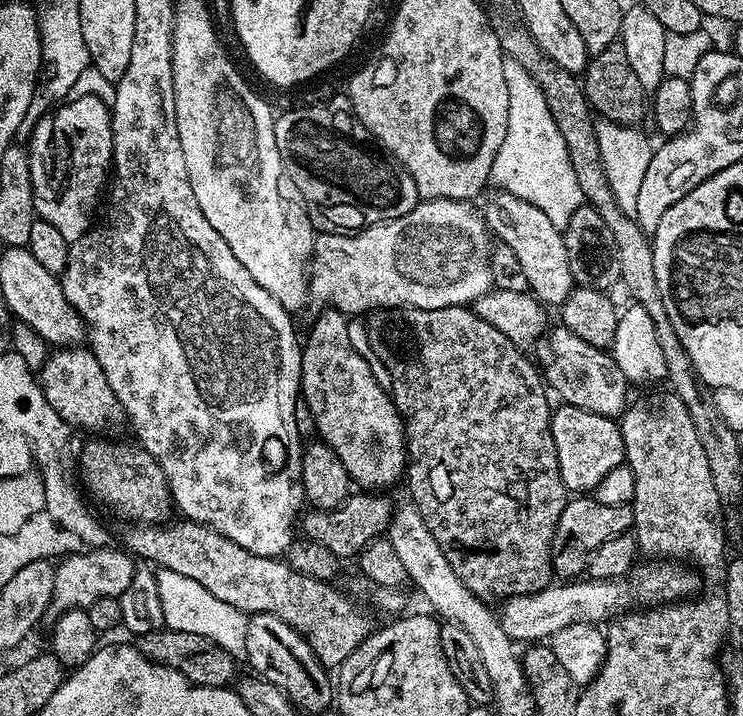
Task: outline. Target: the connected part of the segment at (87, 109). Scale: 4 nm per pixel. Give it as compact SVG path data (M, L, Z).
M78 96L61 103L59 107L43 116L30 130L32 136L26 140L30 158L30 178L34 190L34 206L39 219L50 222L58 234L68 241L82 238L93 227L92 215L96 203L101 203L102 193L110 180L112 168L112 113L109 105L99 96Z

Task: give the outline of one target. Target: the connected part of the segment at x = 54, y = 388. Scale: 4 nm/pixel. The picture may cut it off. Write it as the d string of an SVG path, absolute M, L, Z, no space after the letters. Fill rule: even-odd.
M57 347L41 366L38 383L46 402L50 402L64 423L73 429L85 428L88 434L100 434L103 428L116 428L125 423L124 408L114 390L110 390L110 382L106 382L106 374L102 374L102 366L91 347Z

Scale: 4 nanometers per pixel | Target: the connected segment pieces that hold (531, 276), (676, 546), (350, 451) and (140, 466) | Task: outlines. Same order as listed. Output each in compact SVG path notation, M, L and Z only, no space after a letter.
M500 189L491 192L493 193L485 206L482 206L484 221L491 233L501 243L510 246L510 250L517 255L518 262L525 271L531 295L550 308L564 304L576 283L572 276L563 231L554 226L554 222L533 203Z
M671 390L652 392L641 400L633 399L625 407L618 423L624 458L636 479L632 506L632 528L641 553L648 558L684 558L696 556L695 567L708 576L721 575L724 560L724 508L718 490L714 490L714 478L710 478L710 462L706 462L706 450L698 442L698 430L690 422L690 414L676 393Z
M327 307L319 313L320 317L312 324L300 354L300 391L309 404L313 414L315 431L323 443L328 444L342 458L342 466L346 466L353 485L364 490L388 490L391 484L405 479L408 467L408 441L404 420L392 401L389 389L376 381L372 373L369 357L353 350L348 333L349 317L336 308Z
M88 438L84 444L84 449L80 452L80 476L84 479L83 487L89 492L92 491L110 511L122 519L124 522L135 522L138 524L159 524L167 521L173 515L174 505L172 502L172 492L168 489L168 479L158 466L156 459L139 443L131 442L123 448L120 444L111 444L104 438Z

